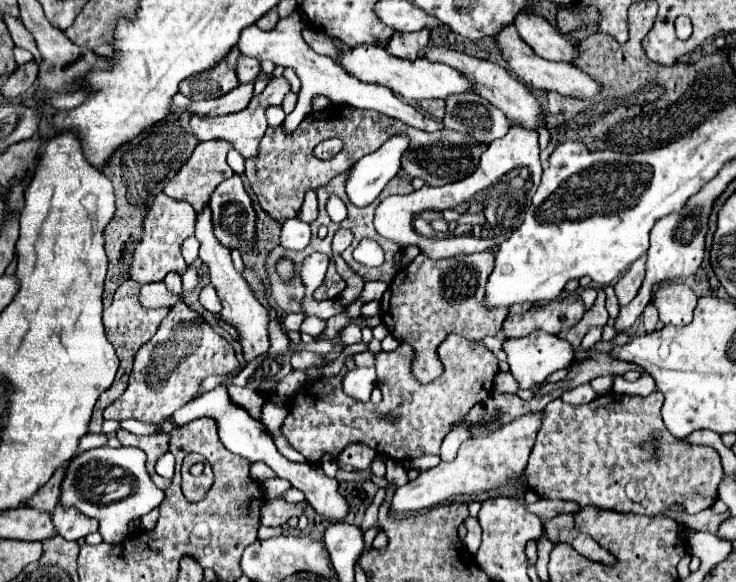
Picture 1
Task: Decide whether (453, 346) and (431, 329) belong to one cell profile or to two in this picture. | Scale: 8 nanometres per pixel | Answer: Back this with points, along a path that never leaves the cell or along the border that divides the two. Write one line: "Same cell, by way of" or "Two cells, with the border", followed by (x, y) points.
Two cells, with the border (433, 380), (436, 380), (441, 375), (443, 369), (443, 365), (437, 356), (437, 348), (445, 341), (445, 338), (458, 334), (470, 339), (480, 340)

